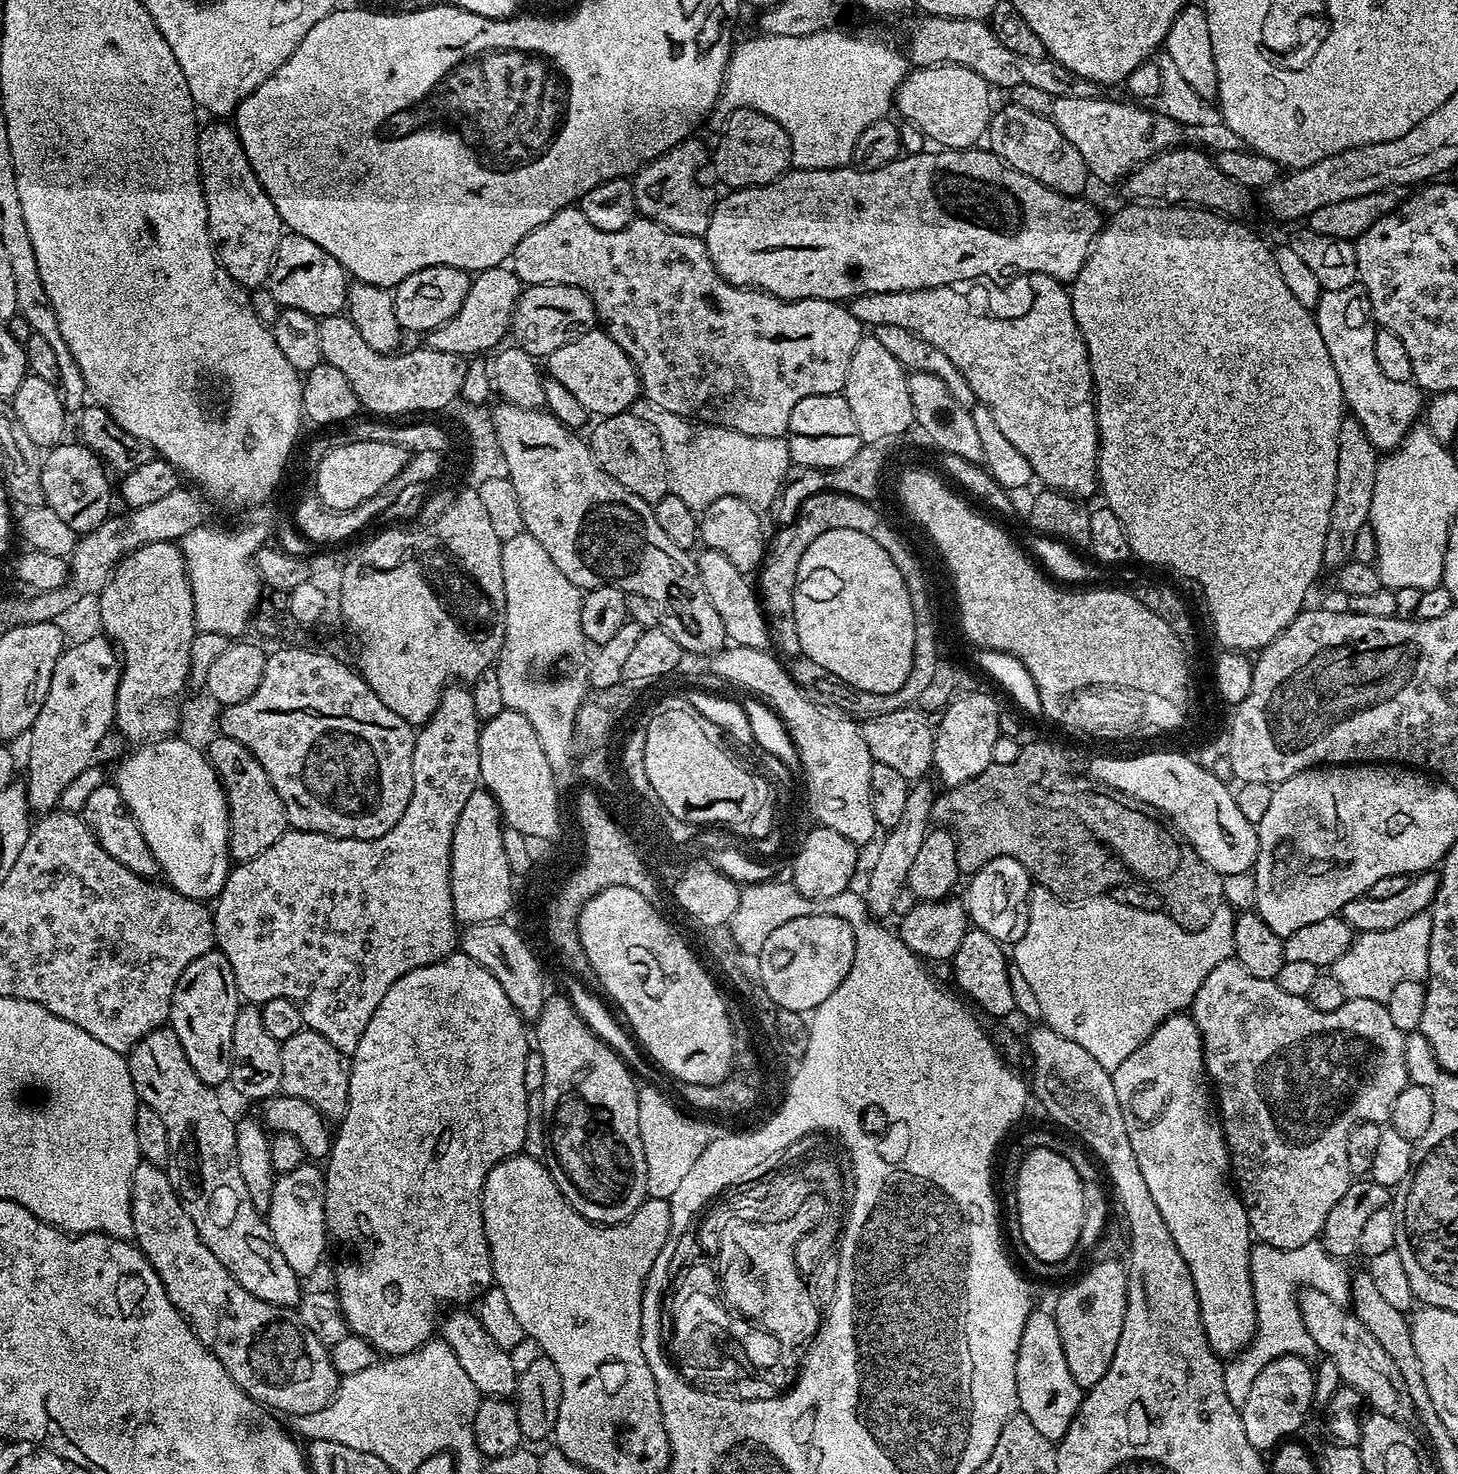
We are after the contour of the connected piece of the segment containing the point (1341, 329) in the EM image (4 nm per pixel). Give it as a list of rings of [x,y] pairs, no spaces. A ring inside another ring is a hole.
[[[1359,283],[1333,292],[1321,291],[1314,315],[1322,342],[1326,342],[1326,350],[1330,350],[1330,362],[1334,362],[1334,370],[1338,370],[1347,411],[1364,427],[1377,450],[1397,449],[1404,436],[1421,419],[1426,396],[1415,383],[1394,382],[1394,378],[1382,374],[1382,366],[1378,366],[1378,358],[1374,358],[1378,325],[1372,319],[1368,293]]]

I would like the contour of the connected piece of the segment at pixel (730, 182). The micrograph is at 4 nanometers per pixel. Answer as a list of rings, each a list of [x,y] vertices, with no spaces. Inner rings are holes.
[[[749,108],[734,110],[724,121],[722,131],[716,152],[714,148],[711,153],[710,164],[716,167],[717,178],[728,190],[767,186],[789,171],[792,162],[790,138],[774,118],[766,118],[766,114]]]

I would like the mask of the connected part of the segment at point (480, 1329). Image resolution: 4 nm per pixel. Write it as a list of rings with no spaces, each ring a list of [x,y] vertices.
[[[452,1310],[448,1317],[443,1317],[439,1325],[439,1335],[454,1350],[454,1358],[458,1358],[459,1365],[466,1370],[467,1377],[484,1398],[512,1398],[516,1396],[518,1365],[512,1361],[512,1356],[505,1345],[494,1342],[490,1334],[484,1329],[484,1323],[479,1315],[472,1310]]]

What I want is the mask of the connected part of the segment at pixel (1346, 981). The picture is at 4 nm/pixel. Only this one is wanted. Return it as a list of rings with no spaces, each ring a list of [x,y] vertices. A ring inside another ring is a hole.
[[[1426,911],[1416,912],[1414,918],[1406,918],[1406,922],[1394,926],[1394,930],[1359,933],[1346,954],[1332,964],[1330,974],[1338,978],[1347,999],[1370,998],[1386,1002],[1398,982],[1423,981],[1427,977],[1431,929],[1432,914]]]

